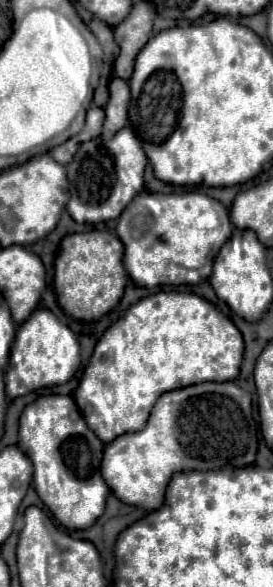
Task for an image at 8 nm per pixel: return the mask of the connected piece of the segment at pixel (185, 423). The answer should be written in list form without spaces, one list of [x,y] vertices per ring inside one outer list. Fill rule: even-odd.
[[[203,382],[203,384],[193,384],[181,390],[161,394],[143,430],[117,436],[117,440],[105,446],[101,474],[121,502],[141,506],[145,510],[159,510],[163,506],[165,488],[173,472],[217,470],[225,464],[233,464],[241,468],[253,464],[255,454],[257,454],[257,424],[253,420],[251,396],[247,398],[247,392],[239,388],[235,382],[221,382],[221,384]]]

